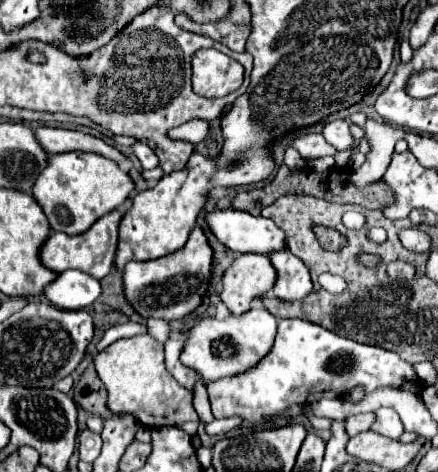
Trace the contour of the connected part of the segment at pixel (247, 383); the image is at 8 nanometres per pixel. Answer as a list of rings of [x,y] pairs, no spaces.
[[[281,319],[279,327],[277,327],[277,337],[275,343],[271,347],[271,351],[251,369],[231,375],[231,377],[223,377],[211,383],[203,383],[207,393],[209,393],[209,401],[211,401],[211,411],[215,415],[215,419],[221,417],[231,417],[231,415],[241,415],[251,423],[263,423],[263,417],[279,411],[279,409],[287,409],[291,405],[311,405],[319,399],[337,399],[339,393],[349,391],[353,385],[361,385],[365,387],[365,391],[369,393],[371,389],[377,389],[381,385],[403,385],[409,391],[419,391],[421,383],[413,371],[413,365],[403,361],[397,353],[393,351],[385,351],[381,347],[371,347],[371,345],[361,345],[355,343],[351,339],[345,337],[337,337],[335,333],[313,325],[309,321],[303,319]]]

